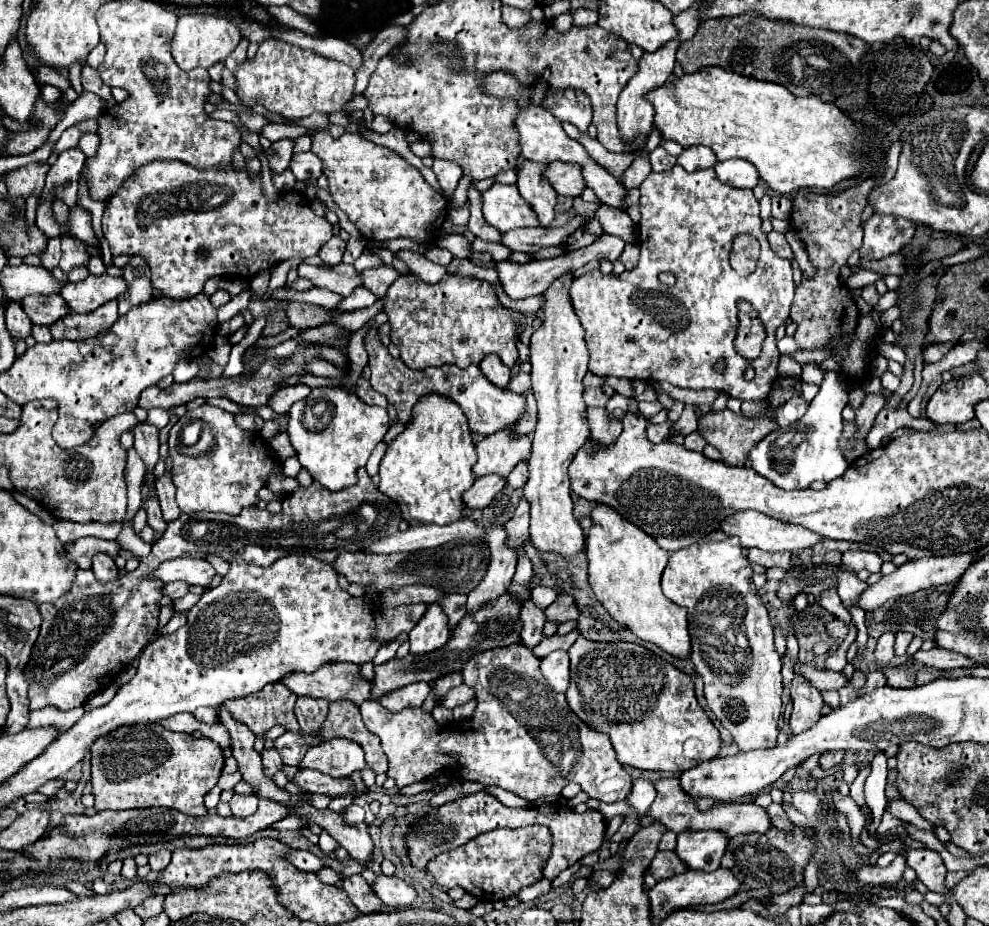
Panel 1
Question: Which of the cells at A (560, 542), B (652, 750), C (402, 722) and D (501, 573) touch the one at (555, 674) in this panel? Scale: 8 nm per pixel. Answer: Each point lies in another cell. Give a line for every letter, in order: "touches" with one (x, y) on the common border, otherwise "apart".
A: apart
B: touches (569, 671)
C: touches (546, 679)
D: apart

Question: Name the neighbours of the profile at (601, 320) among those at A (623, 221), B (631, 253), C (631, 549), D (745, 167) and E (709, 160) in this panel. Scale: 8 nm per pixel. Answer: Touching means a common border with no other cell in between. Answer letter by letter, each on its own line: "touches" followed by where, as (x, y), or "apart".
A: touches (636, 234)
B: touches (638, 258)
C: apart
D: touches (727, 183)
E: touches (693, 171)

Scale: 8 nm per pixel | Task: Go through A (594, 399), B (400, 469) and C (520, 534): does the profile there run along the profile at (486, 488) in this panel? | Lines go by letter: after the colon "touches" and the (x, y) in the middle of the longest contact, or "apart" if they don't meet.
A: apart
B: touches (465, 491)
C: apart

